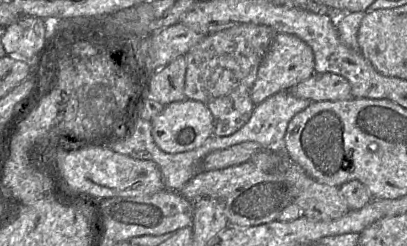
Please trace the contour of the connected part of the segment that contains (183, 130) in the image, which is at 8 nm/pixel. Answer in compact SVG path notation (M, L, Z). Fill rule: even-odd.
M187 98L164 106L151 123L152 136L156 145L167 153L180 153L195 149L214 132L214 117L207 104Z

